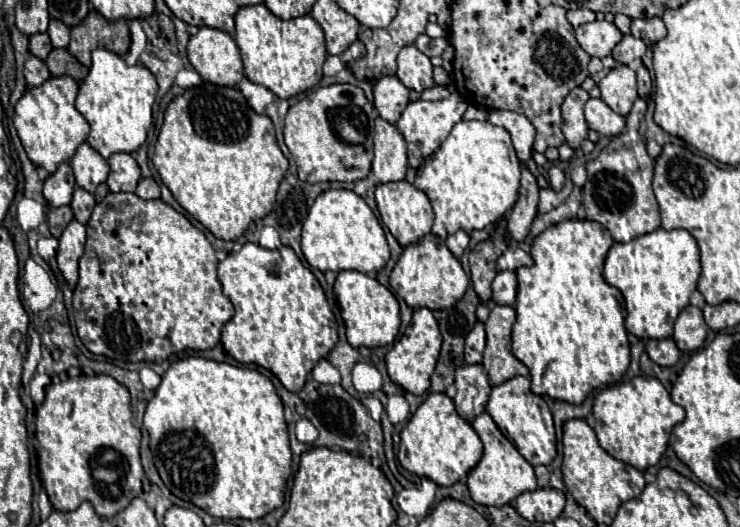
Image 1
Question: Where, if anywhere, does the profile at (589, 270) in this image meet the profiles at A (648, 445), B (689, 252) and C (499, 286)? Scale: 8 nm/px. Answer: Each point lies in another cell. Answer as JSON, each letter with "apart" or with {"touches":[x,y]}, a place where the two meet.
{"A":{"touches":[608,385]},"B":{"touches":[617,288]},"C":{"touches":[517,288]}}

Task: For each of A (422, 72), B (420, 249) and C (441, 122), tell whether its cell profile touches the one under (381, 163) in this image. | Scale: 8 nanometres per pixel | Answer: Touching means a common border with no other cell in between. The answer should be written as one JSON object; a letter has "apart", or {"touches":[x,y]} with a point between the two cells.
{"A":"apart","B":"apart","C":{"touches":[405,142]}}

